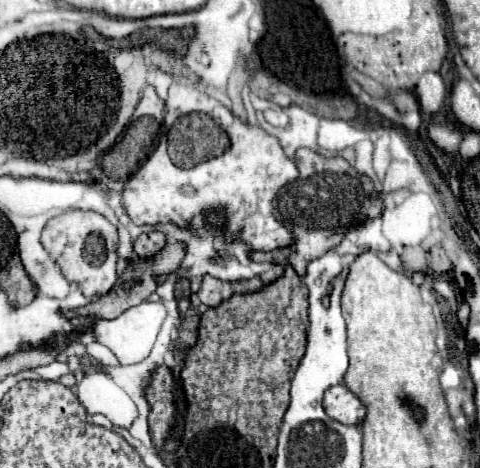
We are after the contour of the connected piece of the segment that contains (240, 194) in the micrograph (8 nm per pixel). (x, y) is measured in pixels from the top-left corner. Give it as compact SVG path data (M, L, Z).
M174 84L168 90L166 98L166 116L168 120L176 120L180 112L192 112L192 108L200 108L200 112L208 112L224 132L228 132L230 148L198 164L196 168L176 168L168 156L168 144L160 142L150 158L140 166L140 170L124 184L122 204L126 214L134 224L188 224L190 218L198 216L202 210L224 208L226 214L226 238L228 240L244 240L252 244L254 250L276 250L292 244L292 234L272 216L272 198L276 192L298 178L296 164L288 158L278 140L266 134L262 128L242 124L232 116L220 102L212 100L206 94L200 94L198 88L188 84Z

